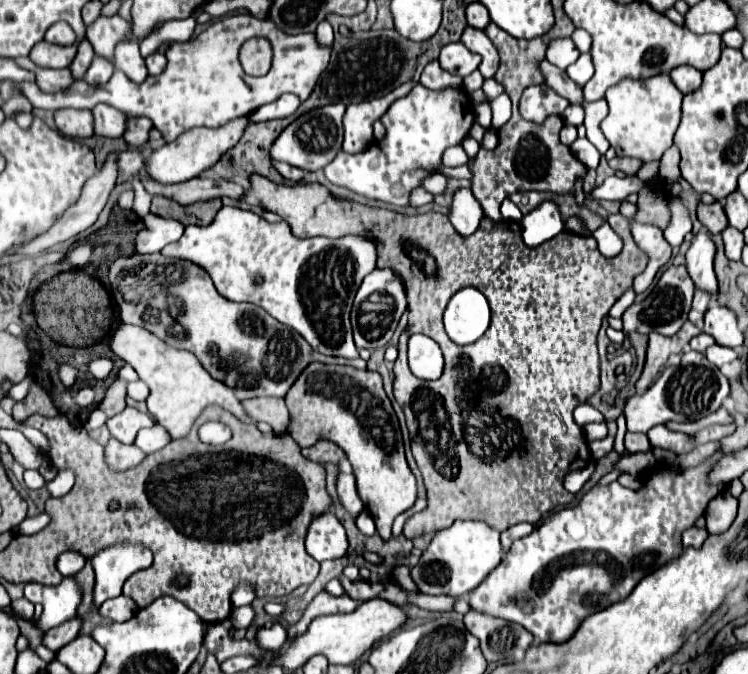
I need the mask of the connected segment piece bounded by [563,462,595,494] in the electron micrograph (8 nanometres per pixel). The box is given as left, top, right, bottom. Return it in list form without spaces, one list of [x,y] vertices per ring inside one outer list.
[[[591,462],[587,468],[583,468],[583,470],[575,470],[575,472],[569,472],[567,476],[565,476],[565,480],[563,480],[563,488],[567,488],[567,492],[571,492],[571,494],[577,494],[581,488],[583,488],[583,484],[593,476],[593,472],[595,472],[595,462]]]

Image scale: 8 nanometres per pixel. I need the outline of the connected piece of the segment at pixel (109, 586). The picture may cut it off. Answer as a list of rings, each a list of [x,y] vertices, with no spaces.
[[[123,542],[109,548],[99,550],[93,558],[93,570],[95,570],[95,604],[103,604],[109,598],[115,598],[121,594],[121,588],[125,580],[147,566],[151,566],[153,554],[143,544],[135,542]]]

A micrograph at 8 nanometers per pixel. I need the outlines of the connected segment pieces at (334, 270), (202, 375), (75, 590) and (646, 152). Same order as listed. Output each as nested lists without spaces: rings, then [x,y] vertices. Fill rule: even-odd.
[[[223,206],[209,226],[187,226],[185,234],[177,242],[167,244],[161,250],[161,254],[169,258],[189,260],[203,266],[211,274],[215,288],[221,296],[233,302],[251,302],[261,306],[275,320],[297,330],[311,344],[313,350],[327,356],[341,356],[347,360],[359,358],[359,350],[351,334],[349,312],[361,280],[375,270],[377,254],[375,254],[373,240],[361,236],[345,236],[337,240],[317,236],[317,238],[303,240],[303,238],[295,238],[285,222],[269,224],[253,212]],[[257,274],[263,276],[261,286],[255,284]]]
[[[119,324],[111,336],[111,350],[119,358],[123,358],[129,366],[133,366],[139,378],[151,388],[151,394],[147,398],[147,408],[151,416],[157,420],[157,424],[161,424],[173,440],[187,436],[201,410],[209,404],[219,404],[231,414],[239,416],[239,420],[245,420],[249,424],[253,422],[251,416],[247,418],[247,412],[243,412],[243,404],[231,392],[231,388],[227,388],[219,380],[213,380],[211,374],[205,372],[201,362],[191,352],[177,350],[165,344],[145,328]]]
[[[65,578],[57,586],[28,583],[23,593],[29,602],[43,606],[43,618],[51,620],[51,628],[75,617],[83,596],[83,590],[75,578]]]
[[[667,74],[647,80],[621,80],[617,86],[607,90],[605,100],[609,104],[609,114],[601,122],[601,130],[611,148],[615,148],[617,156],[639,158],[641,162],[657,160],[673,144],[673,136],[681,118],[683,94]]]

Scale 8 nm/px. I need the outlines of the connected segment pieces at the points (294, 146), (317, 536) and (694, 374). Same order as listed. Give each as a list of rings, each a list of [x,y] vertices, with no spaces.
[[[343,102],[327,104],[327,106],[321,106],[321,108],[315,108],[307,114],[301,114],[275,140],[275,144],[271,146],[271,158],[279,160],[279,162],[287,162],[287,164],[297,166],[297,168],[303,168],[307,172],[325,168],[341,150],[341,144],[343,144],[343,122],[341,122],[343,114],[345,114]]]
[[[325,512],[317,520],[313,520],[305,538],[305,546],[309,556],[313,556],[317,562],[341,558],[347,552],[345,528],[335,514]]]
[[[689,350],[681,356],[679,366],[665,366],[661,376],[645,394],[635,394],[625,404],[625,418],[627,418],[627,432],[649,432],[657,424],[673,422],[691,422],[703,416],[717,412],[727,396],[721,392],[717,384],[721,384],[721,372],[707,362],[707,358],[695,350]]]

